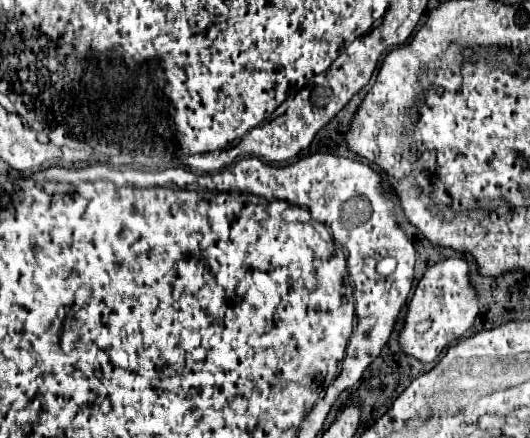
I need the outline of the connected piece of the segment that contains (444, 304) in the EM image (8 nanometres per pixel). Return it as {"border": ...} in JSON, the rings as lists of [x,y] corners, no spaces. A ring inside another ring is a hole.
{"border":[[[445,259],[425,271],[413,299],[407,307],[405,323],[399,333],[401,353],[431,363],[453,341],[457,341],[475,321],[479,313],[477,293],[469,285],[469,265],[463,259]]]}

